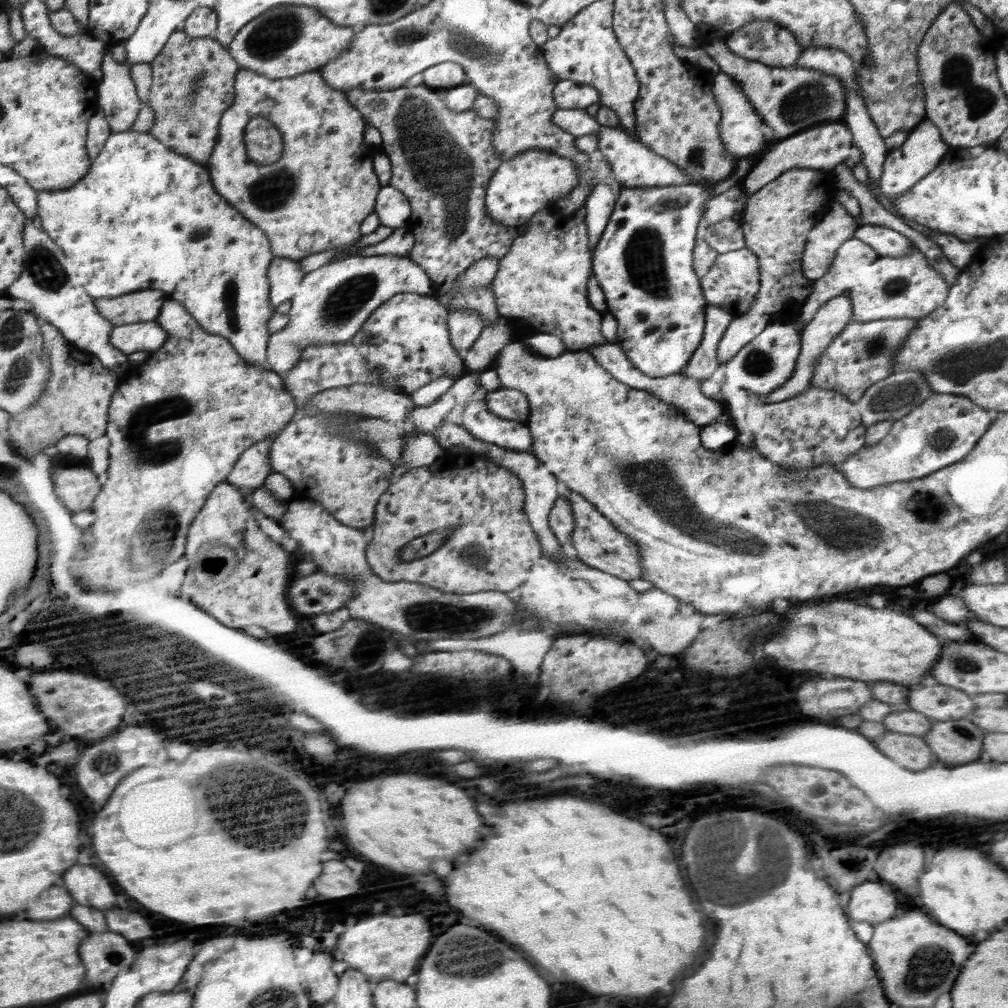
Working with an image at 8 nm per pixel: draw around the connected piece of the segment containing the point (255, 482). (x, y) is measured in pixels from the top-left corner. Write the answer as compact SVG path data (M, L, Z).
M266 437L252 448L246 449L225 480L247 492L251 492L258 486L261 487L266 477L274 471L269 459L273 439Z

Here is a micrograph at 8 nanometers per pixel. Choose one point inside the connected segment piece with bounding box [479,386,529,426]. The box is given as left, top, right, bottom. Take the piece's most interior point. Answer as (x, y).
(510, 404)

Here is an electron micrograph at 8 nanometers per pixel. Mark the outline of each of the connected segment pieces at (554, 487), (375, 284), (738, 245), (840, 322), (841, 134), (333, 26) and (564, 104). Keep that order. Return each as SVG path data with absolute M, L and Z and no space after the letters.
M472 435L472 448L470 450L471 452L482 454L484 459L491 460L497 465L511 470L518 475L518 478L522 479L522 482L525 483L525 510L528 512L529 523L532 524L533 530L541 541L543 556L552 557L553 559L565 559L567 556L562 550L562 544L558 542L548 522L550 511L556 500L558 500L562 488L556 476L532 452L514 452L509 448L502 448L480 440L474 435Z
M375 255L351 257L317 268L306 274L291 298L292 308L287 315L289 324L269 336L266 362L273 367L274 373L283 375L297 365L308 345L352 342L384 302L403 292L434 293L434 285L424 269L410 258Z
M732 218L704 229L703 239L719 254L746 248L742 227Z
M847 294L831 298L825 302L822 307L816 312L814 318L810 320L808 325L803 327L801 332L801 347L800 354L797 358L797 365L794 367L793 373L790 375L790 380L784 386L772 393L768 393L761 397L763 402L775 403L788 400L798 396L798 394L810 388L810 378L815 371L815 366L818 364L819 358L826 350L826 347L846 328L846 325L852 322L852 306Z
M830 121L808 128L806 131L781 139L780 143L776 144L772 150L766 152L756 162L740 184L744 188L744 192L750 196L765 184L777 179L789 168L834 169L837 164L846 160L852 145L852 133L847 125L842 122Z
M278 5L253 18L248 25L238 31L233 42L225 49L233 55L240 69L251 70L271 79L290 78L312 71L318 72L324 65L338 58L349 49L350 43L356 36L356 31L357 29L353 27L334 23L325 15L320 14L317 8L302 5Z
M558 80L554 88L554 99L558 108L586 109L590 105L598 104L601 94L597 87L586 83Z

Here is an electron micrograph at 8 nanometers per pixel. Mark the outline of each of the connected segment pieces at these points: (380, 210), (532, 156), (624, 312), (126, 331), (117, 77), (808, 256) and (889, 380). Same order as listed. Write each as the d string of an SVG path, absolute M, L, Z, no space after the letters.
M384 186L378 193L374 213L378 215L381 225L393 228L402 227L411 215L409 197L394 186Z
M528 149L521 156L502 161L500 168L489 180L485 205L489 217L505 227L517 227L528 223L549 202L558 202L578 186L579 168L575 162L556 153Z
M690 182L685 185L676 186L621 188L620 197L618 197L616 205L614 205L613 214L609 218L609 224L606 225L601 240L596 243L596 248L594 248L594 277L596 277L604 293L606 306L608 307L606 312L612 315L617 323L617 335L614 342L620 346L630 359L630 362L634 364L640 372L653 378L684 373L685 366L688 364L692 353L695 352L702 340L706 324L706 306L708 305L702 292L701 282L698 281L698 277L696 277L696 273L694 273L693 251L705 202L708 202L711 198L709 195L711 187L712 186Z
M157 321L139 322L113 327L110 342L126 355L132 352L155 351L168 338L167 330Z
M106 51L102 61L102 76L97 93L97 107L104 110L105 118L112 133L130 131L144 103L136 93L130 77L130 67L117 63L110 51Z
M831 202L826 213L810 231L804 247L801 268L803 276L814 282L830 269L837 249L848 239L854 238L860 224L844 207Z
M906 370L904 372L892 373L880 382L870 386L868 390L857 400L856 408L860 414L861 425L868 428L880 421L897 421L920 406L932 395L930 383L919 370Z

